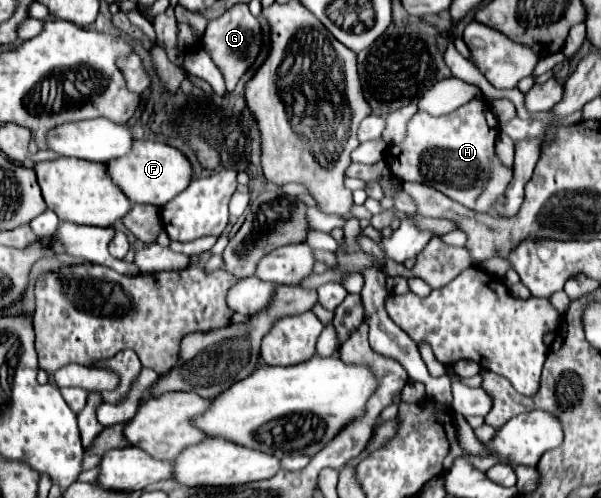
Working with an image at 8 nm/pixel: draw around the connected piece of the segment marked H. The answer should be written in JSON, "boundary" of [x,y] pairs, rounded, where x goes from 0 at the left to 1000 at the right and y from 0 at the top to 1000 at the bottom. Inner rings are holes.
{"boundary":[[[785,199],[739,235],[715,235],[709,223],[696,223],[679,247],[676,279],[662,295],[666,307],[646,307],[639,319],[662,363],[712,367],[779,420],[812,424],[852,355],[852,343],[835,339],[832,323],[825,319],[825,275],[829,243],[812,223],[809,203]],[[822,363],[829,371],[819,371]]]}

